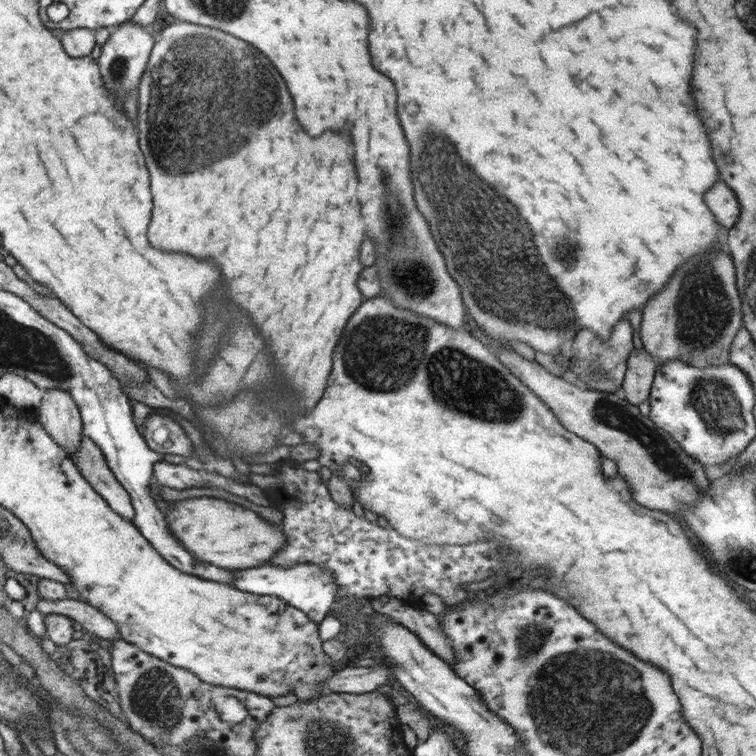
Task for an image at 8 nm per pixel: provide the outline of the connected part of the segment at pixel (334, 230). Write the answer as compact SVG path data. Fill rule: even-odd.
M184 21L166 26L162 29L161 35L160 40L152 48L148 68L141 76L137 90L137 134L140 136L140 148L144 152L145 164L149 171L151 195L154 196L154 210L152 210L152 222L148 226L148 240L154 248L168 250L168 252L182 252L182 254L190 254L190 256L196 256L202 260L214 260L220 266L220 270L224 274L224 282L228 284L230 300L234 304L238 304L244 312L250 314L258 332L270 344L276 366L282 366L282 368L278 368L278 372L282 374L284 380L288 380L288 388L292 388L298 394L298 408L304 408L308 412L308 408L316 406L316 400L320 400L320 396L326 388L328 374L332 372L332 352L342 338L344 326L364 301L359 286L356 286L358 276L362 272L360 244L364 242L364 226L360 220L360 204L356 198L358 176L354 170L354 160L348 152L350 138L346 132L332 132L332 130L324 132L318 138L308 136L294 118L292 98L290 98L280 74L274 70L274 66L268 62L268 58L262 56L250 44L248 44L248 50L244 50L246 48L244 42L234 36L217 28L186 24Z

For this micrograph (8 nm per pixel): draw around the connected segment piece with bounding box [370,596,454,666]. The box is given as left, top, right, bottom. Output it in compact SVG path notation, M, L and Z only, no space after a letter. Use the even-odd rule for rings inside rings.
M382 596L370 601L370 604L377 615L398 620L399 624L414 631L428 650L442 657L450 666L453 665L452 643L443 633L436 615L423 610L418 604L410 604L396 597Z

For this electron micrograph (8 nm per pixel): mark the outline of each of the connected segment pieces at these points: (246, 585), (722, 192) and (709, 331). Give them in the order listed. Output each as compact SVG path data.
M300 564L290 568L262 565L256 568L231 569L234 582L231 586L254 595L273 595L284 600L290 606L306 613L314 622L322 622L328 611L333 609L340 585L334 581L334 575L323 566Z
M716 182L706 194L704 202L716 216L718 224L724 228L732 228L732 225L738 220L740 214L740 204L736 202L736 196L732 196L730 187L724 182Z
M722 250L692 256L690 262L674 272L658 294L650 297L642 308L640 338L645 351L659 364L681 360L693 367L704 368L730 363L733 338L743 326L741 296L733 263L733 259Z

